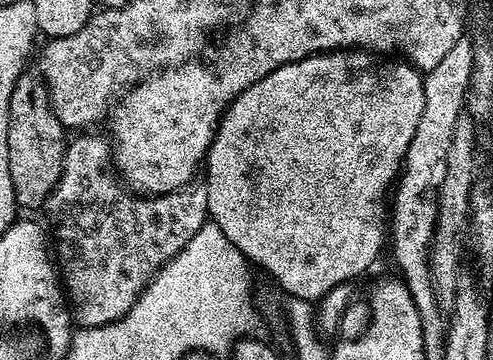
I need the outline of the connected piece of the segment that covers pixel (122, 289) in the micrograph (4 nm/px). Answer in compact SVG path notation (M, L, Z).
M86 132L83 138L78 138L69 143L64 156L64 164L62 165L62 175L56 184L56 188L46 198L44 213L46 218L52 225L58 229L58 258L56 254L56 266L60 271L60 282L64 287L65 297L68 299L68 309L72 315L73 321L79 327L103 326L109 322L114 322L117 318L122 318L132 308L132 304L142 294L142 289L154 278L158 273L158 269L165 262L171 262L178 253L184 248L184 244L188 244L188 240L192 240L192 236L196 236L196 232L208 221L210 209L208 208L208 192L205 185L201 181L195 180L189 186L180 188L171 194L156 194L153 196L135 196L131 191L127 190L125 185L120 181L118 172L114 168L114 155L112 146L105 137L97 138L96 135L90 134L94 132Z

